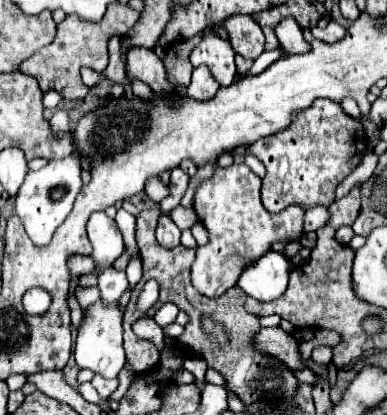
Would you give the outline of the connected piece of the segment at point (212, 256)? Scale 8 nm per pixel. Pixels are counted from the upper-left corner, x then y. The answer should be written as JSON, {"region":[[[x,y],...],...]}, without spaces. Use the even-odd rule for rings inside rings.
{"region":[[[234,162],[228,168],[216,166],[214,174],[208,180],[200,182],[200,186],[196,188],[194,210],[198,214],[198,220],[208,230],[208,244],[196,250],[196,260],[192,264],[192,286],[204,296],[220,296],[228,288],[232,288],[238,282],[242,270],[250,266],[254,260],[258,260],[262,254],[266,254],[274,242],[288,244],[304,236],[304,208],[294,204],[294,206],[288,206],[288,210],[282,210],[278,214],[266,212],[260,202],[260,178],[244,162],[240,164]]]}

